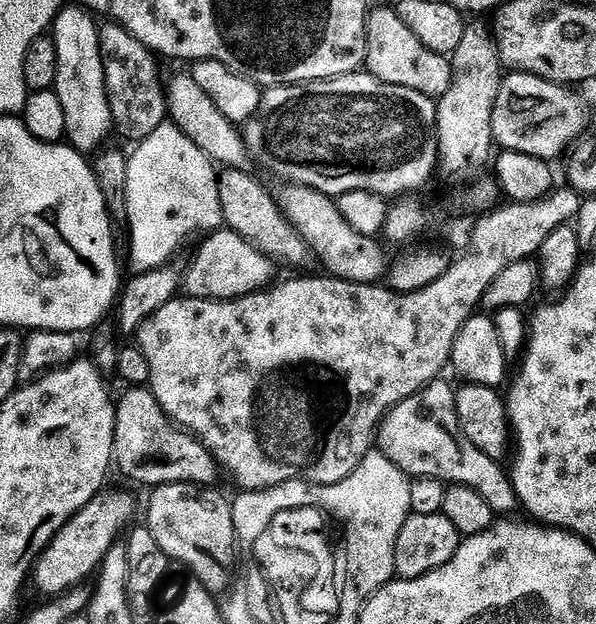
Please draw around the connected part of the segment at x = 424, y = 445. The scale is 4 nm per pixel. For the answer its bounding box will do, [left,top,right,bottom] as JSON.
[378,378,518,514]

